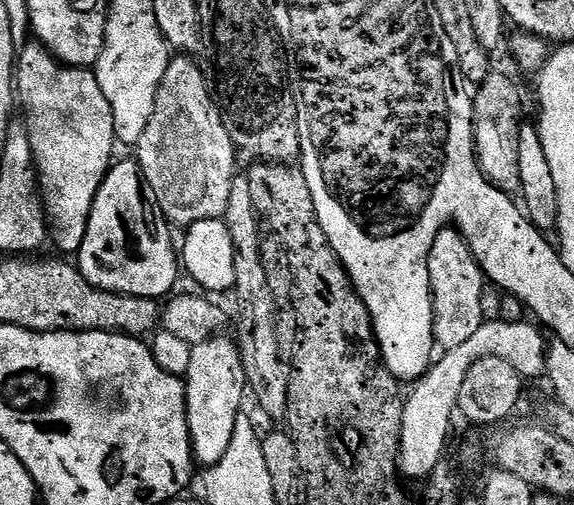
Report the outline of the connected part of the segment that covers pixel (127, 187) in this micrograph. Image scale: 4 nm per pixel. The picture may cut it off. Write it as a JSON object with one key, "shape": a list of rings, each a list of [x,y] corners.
{"shape":[[[133,158],[120,160],[101,179],[95,202],[91,206],[87,234],[83,238],[83,246],[75,254],[75,263],[83,278],[87,278],[87,282],[96,288],[128,296],[142,296],[148,300],[168,297],[176,289],[173,287],[177,284],[177,268],[179,272],[179,252],[178,249],[177,252],[173,249],[173,236],[169,233],[171,225],[161,213],[156,198],[147,191],[145,177],[141,175],[141,165]]]}

